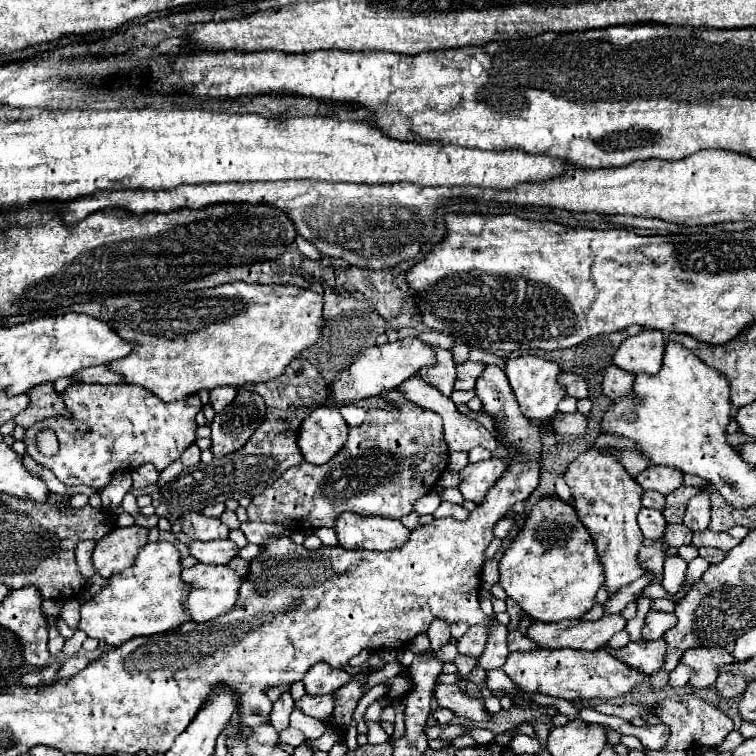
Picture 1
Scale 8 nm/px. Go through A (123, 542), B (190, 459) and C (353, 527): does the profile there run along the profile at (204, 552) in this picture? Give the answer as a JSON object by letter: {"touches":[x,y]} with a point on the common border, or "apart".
{"A":"apart","B":"apart","C":"apart"}

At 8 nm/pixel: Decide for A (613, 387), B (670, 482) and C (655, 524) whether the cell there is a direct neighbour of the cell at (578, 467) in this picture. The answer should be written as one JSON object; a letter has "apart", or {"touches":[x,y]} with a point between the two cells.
{"A":"apart","B":{"touches":[638,483]},"C":{"touches":[638,524]}}

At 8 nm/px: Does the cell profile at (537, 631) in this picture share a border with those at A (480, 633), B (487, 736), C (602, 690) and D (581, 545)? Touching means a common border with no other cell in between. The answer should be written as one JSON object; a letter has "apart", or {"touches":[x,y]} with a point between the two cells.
{"A":"apart","B":"apart","C":{"touches":[573,648]},"D":{"touches":[558,620]}}

